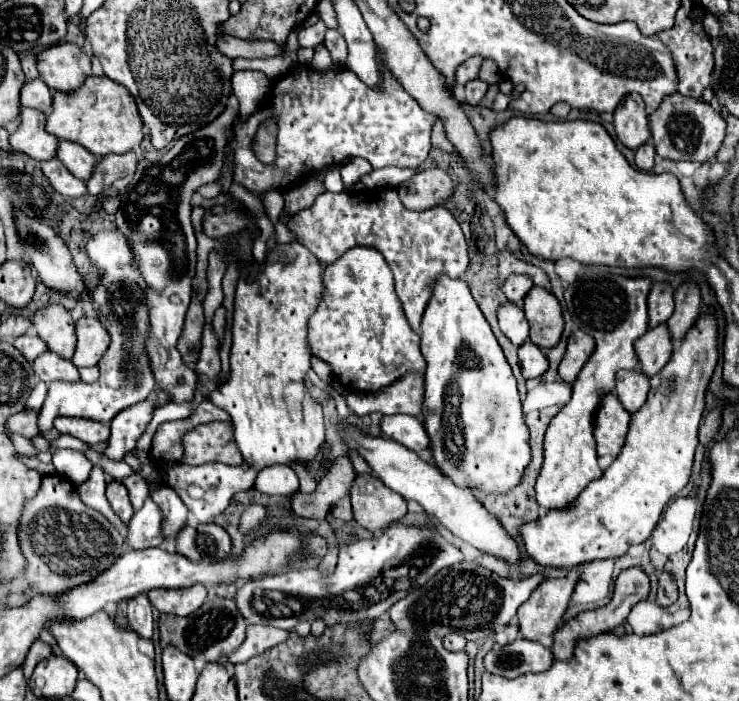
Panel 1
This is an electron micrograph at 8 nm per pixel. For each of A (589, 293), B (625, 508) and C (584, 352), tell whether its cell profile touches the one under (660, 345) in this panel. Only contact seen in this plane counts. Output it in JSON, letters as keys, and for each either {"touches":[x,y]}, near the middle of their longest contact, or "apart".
{"A":{"touches":[635,350]},"B":{"touches":[665,364]},"C":"apart"}

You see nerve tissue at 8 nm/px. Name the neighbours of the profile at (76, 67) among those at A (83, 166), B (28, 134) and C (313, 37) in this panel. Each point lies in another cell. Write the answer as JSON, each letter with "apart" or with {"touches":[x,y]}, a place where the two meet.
{"A":"apart","B":"apart","C":"apart"}

